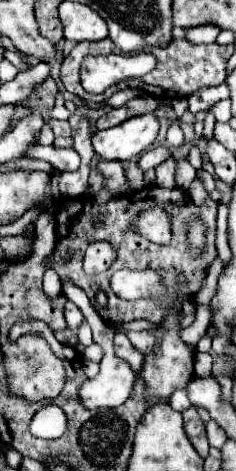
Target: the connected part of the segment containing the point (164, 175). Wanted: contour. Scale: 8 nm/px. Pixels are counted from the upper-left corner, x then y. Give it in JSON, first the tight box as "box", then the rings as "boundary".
{"box":[155,158,176,189],"boundary":[[[169,158],[169,160],[163,162],[159,168],[155,168],[157,186],[173,189],[176,186],[175,170],[176,163],[173,162],[173,158]]]}

